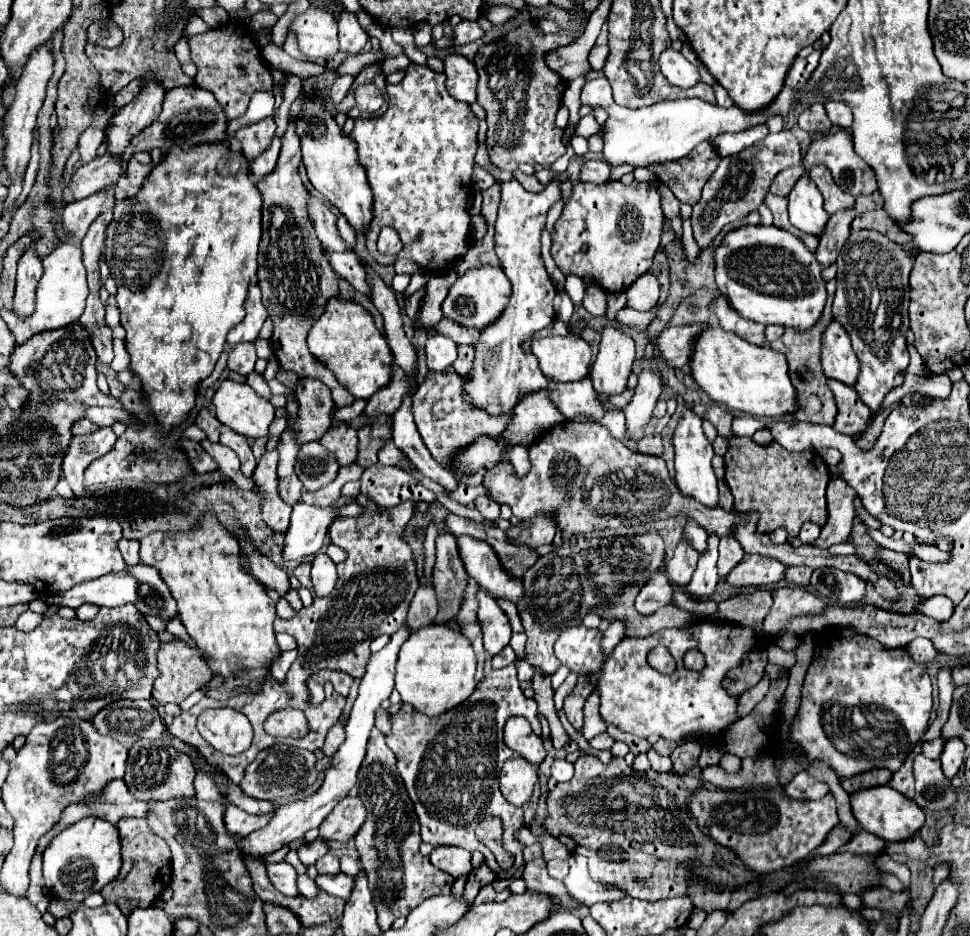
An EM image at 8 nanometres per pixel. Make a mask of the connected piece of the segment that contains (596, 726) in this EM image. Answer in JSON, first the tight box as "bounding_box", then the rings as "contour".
{"bounding_box":[578,693,606,741],"contour":[[[592,693],[584,705],[584,725],[578,731],[578,735],[582,735],[586,741],[590,741],[592,737],[596,737],[598,733],[606,731],[606,723],[598,713],[598,695]]]}

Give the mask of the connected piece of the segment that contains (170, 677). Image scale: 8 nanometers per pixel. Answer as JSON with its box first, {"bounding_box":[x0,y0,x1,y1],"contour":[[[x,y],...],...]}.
{"bounding_box":[152,641,212,705],"contour":[[[182,641],[160,647],[158,669],[160,677],[154,681],[152,697],[160,705],[180,705],[192,691],[206,685],[208,677],[212,677],[208,663],[196,653],[196,649],[190,649]]]}

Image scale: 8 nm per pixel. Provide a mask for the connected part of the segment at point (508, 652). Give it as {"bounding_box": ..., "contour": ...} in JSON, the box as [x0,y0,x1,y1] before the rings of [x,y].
{"bounding_box":[492,647,516,669],"contour":[[[504,647],[502,653],[498,653],[498,655],[492,657],[492,669],[502,669],[502,667],[514,663],[514,661],[516,661],[516,655],[514,655],[512,647]]]}

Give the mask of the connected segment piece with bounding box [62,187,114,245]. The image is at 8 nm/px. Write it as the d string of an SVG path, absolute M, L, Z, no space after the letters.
M114 187L102 189L90 197L86 197L84 201L72 201L64 207L62 213L62 225L66 231L74 233L74 241L76 245L80 245L82 237L86 235L88 227L92 225L92 221L106 209L114 207Z

